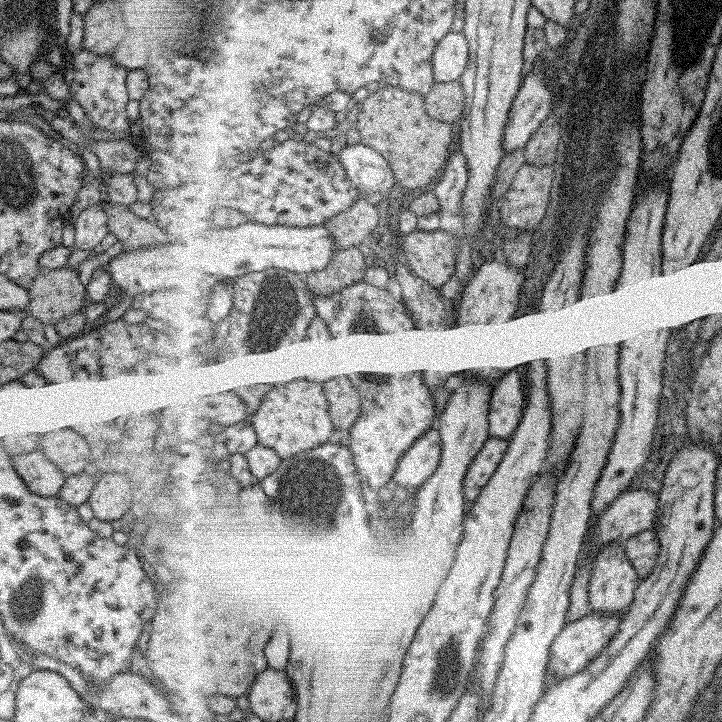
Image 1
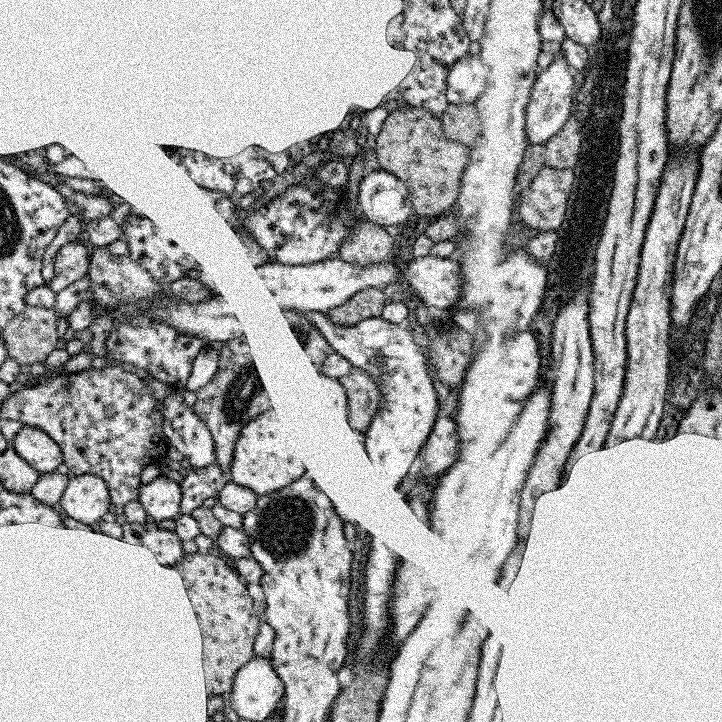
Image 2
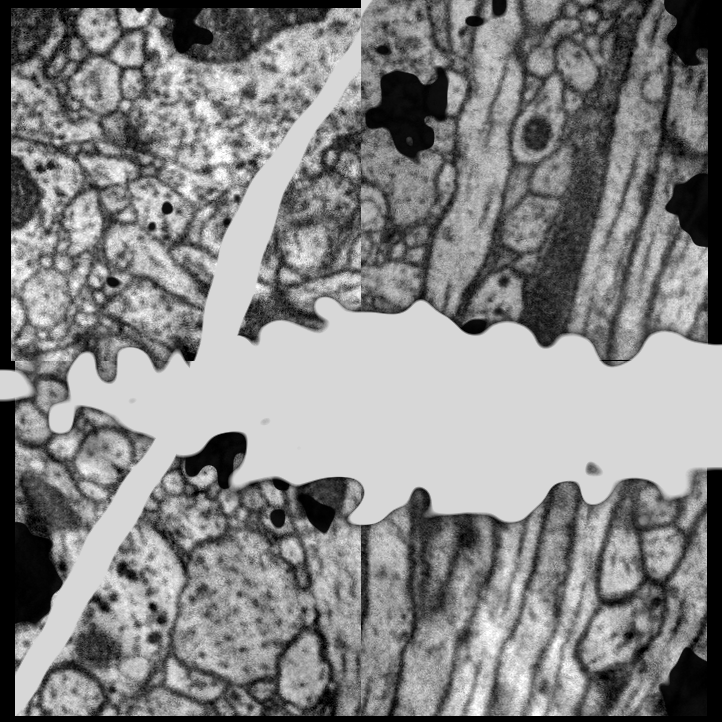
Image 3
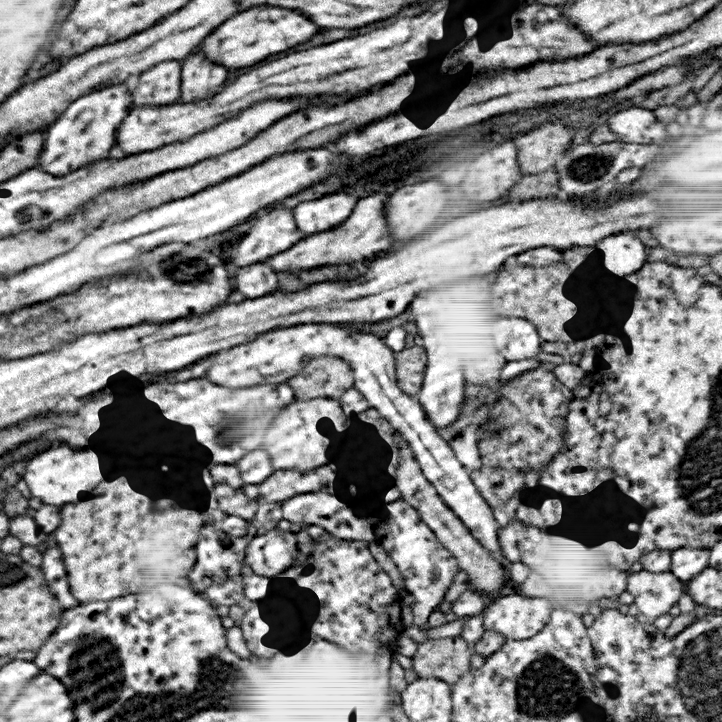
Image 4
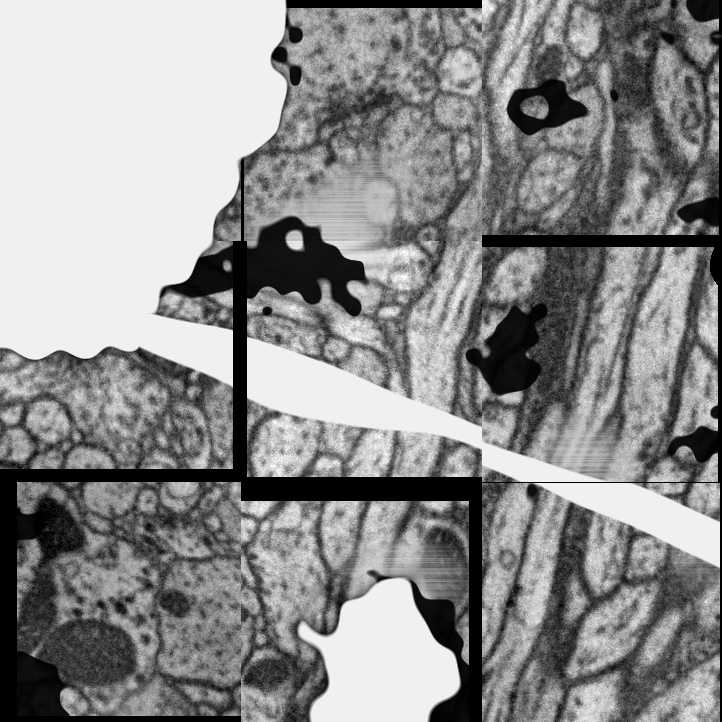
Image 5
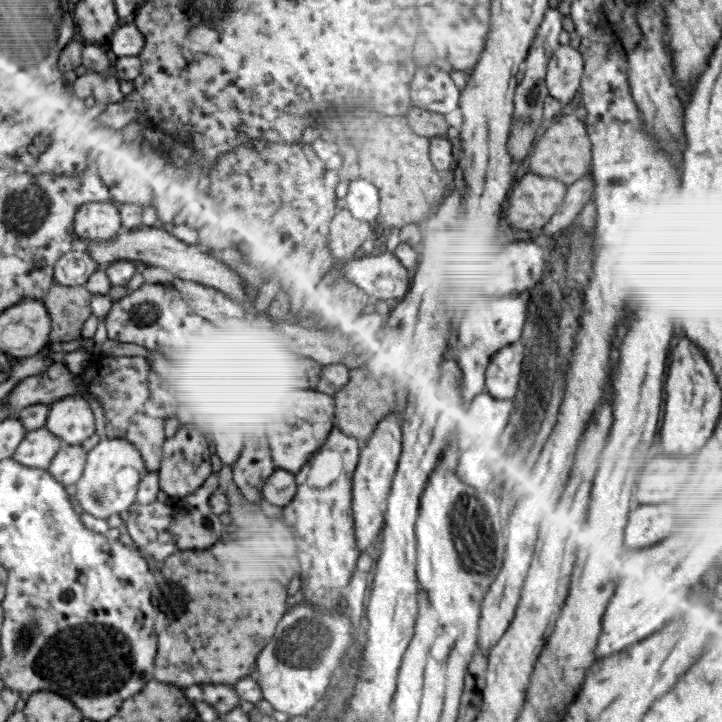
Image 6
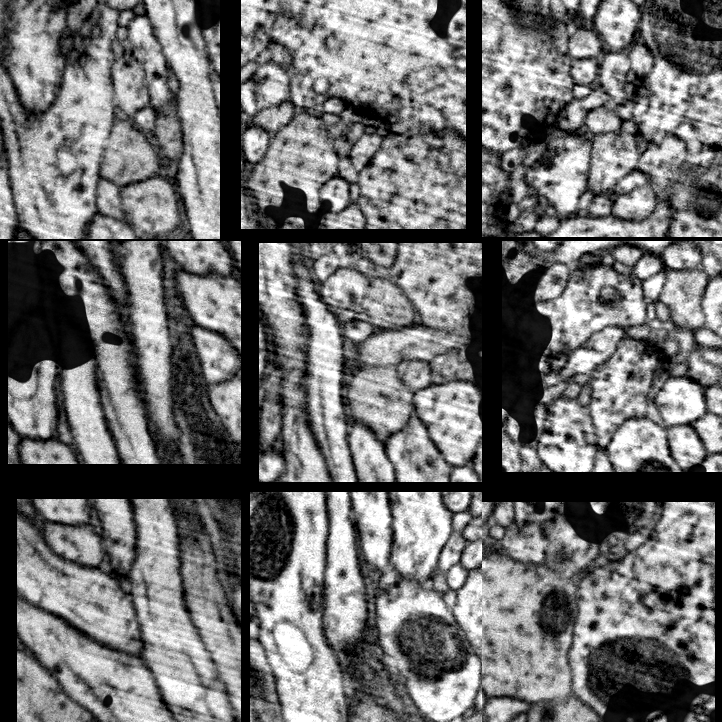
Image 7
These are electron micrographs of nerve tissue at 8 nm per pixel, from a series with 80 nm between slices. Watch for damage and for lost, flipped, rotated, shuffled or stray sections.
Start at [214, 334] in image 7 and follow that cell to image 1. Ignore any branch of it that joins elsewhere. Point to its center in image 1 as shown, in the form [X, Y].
[507, 400]

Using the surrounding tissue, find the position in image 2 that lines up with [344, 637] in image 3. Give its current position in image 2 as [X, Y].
[301, 653]

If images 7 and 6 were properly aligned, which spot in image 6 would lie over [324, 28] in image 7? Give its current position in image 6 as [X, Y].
[372, 33]

